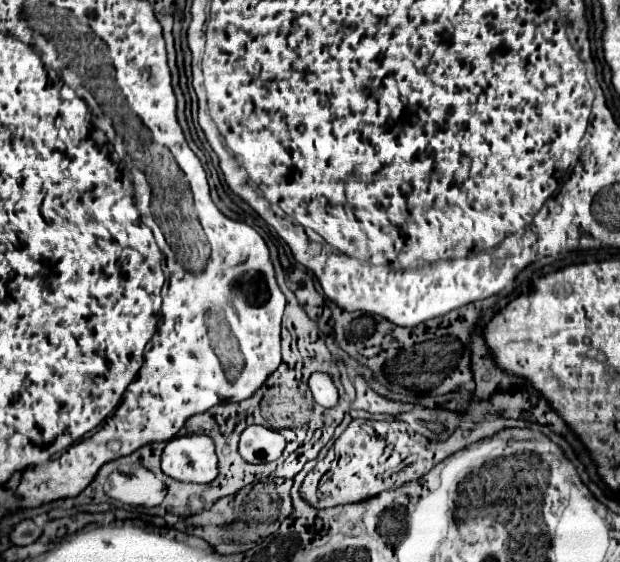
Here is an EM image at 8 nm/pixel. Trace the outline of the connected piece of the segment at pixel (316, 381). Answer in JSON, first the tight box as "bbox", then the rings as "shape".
{"bbox":[310,375,338,407],"shape":[[[312,375],[310,389],[322,407],[334,407],[338,403],[338,391],[328,375]]]}

